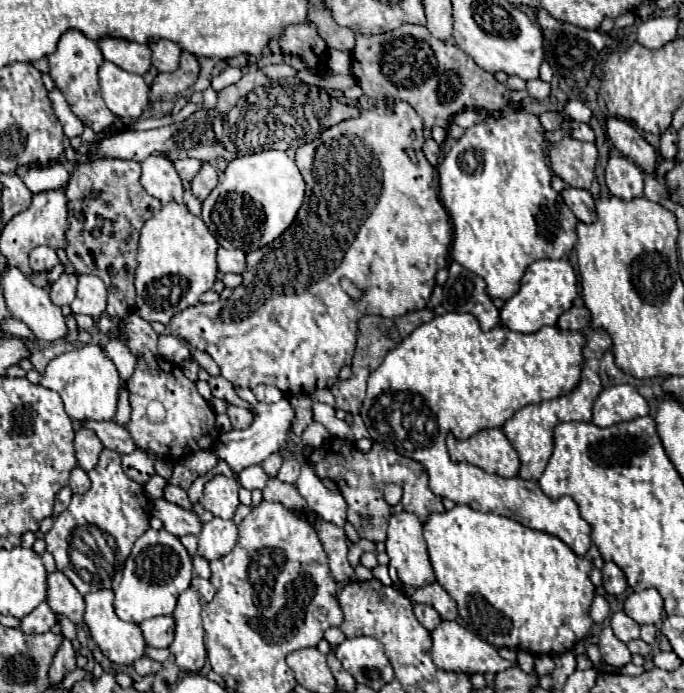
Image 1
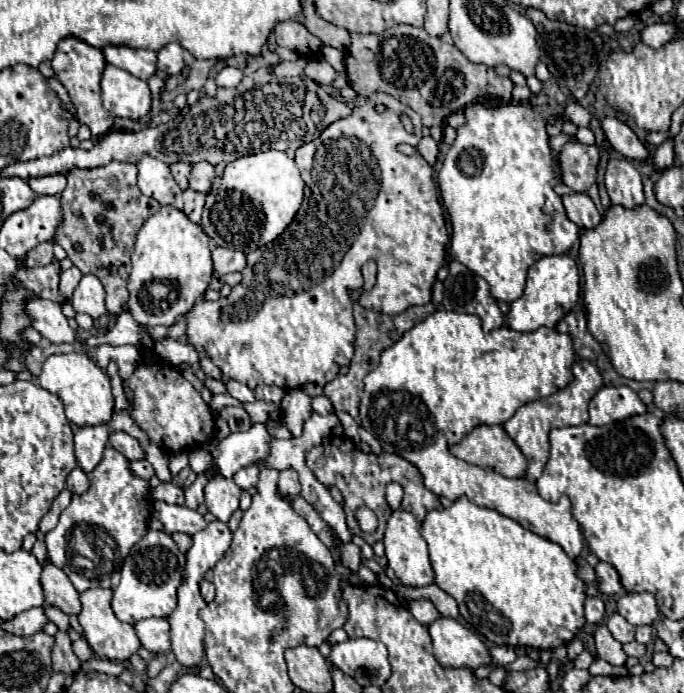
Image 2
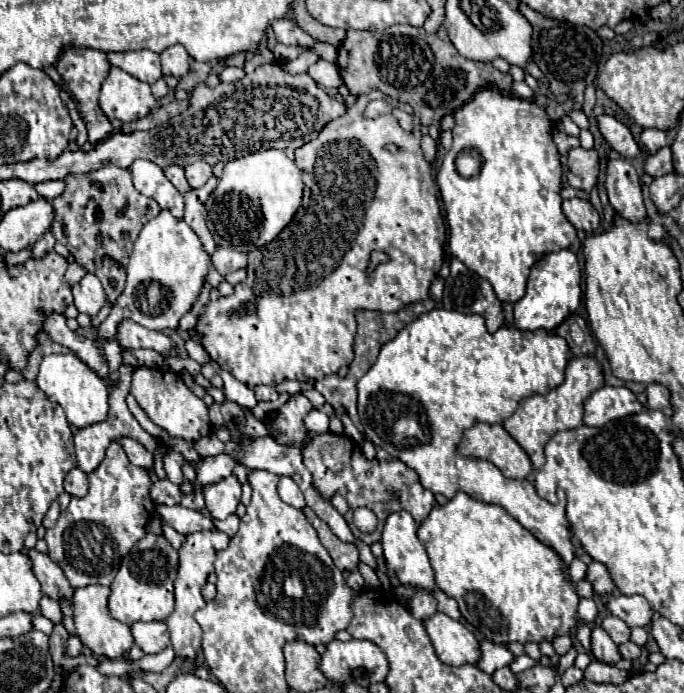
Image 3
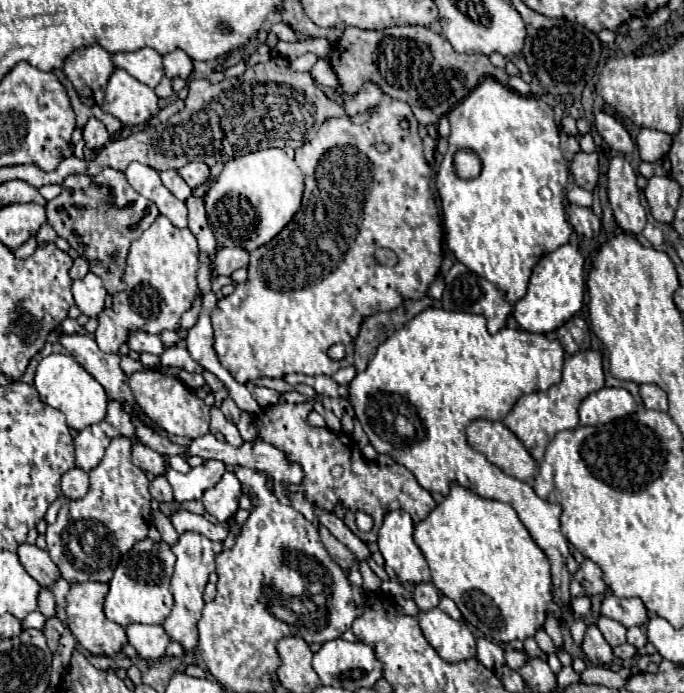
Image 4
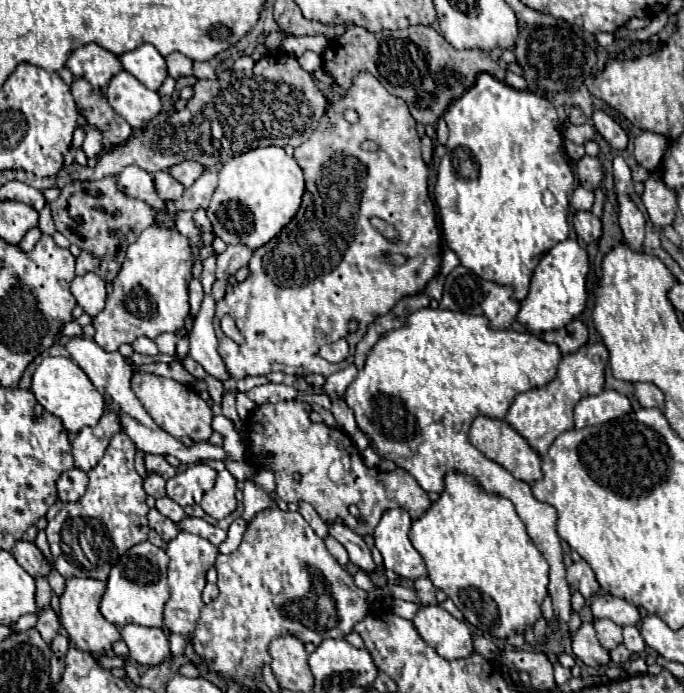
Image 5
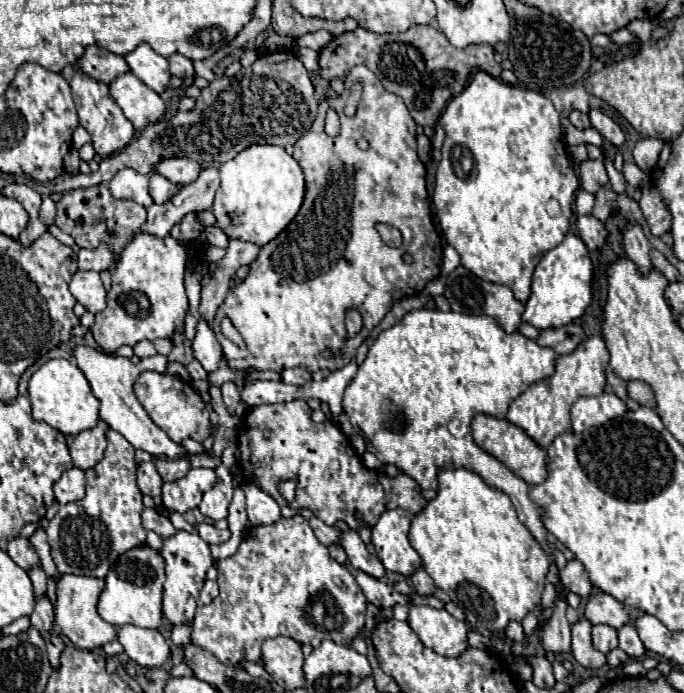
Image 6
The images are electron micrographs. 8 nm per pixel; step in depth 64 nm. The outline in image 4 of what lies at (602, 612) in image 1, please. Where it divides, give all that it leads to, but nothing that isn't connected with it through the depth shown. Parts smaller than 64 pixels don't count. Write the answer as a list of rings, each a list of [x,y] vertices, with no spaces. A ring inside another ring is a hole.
[[[578,596],[578,598],[572,598],[572,612],[574,612],[574,618],[586,618],[590,616],[590,610],[592,604],[590,604],[590,598],[588,596]]]

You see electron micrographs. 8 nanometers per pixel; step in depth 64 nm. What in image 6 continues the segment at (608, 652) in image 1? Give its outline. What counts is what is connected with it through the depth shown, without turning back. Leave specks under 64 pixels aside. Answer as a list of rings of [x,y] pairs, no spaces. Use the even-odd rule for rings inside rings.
[[[588,620],[572,624],[572,656],[586,668],[600,668],[606,664],[606,656],[592,644],[592,624]]]

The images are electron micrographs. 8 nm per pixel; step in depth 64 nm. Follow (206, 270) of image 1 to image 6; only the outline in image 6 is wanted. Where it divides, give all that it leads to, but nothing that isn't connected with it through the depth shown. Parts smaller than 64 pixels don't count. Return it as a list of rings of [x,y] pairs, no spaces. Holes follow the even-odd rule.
[[[138,234],[122,252],[116,268],[112,270],[112,288],[108,292],[108,306],[96,314],[92,328],[78,325],[71,330],[72,336],[84,337],[87,332],[94,334],[96,344],[104,352],[116,352],[120,346],[134,346],[140,340],[154,342],[156,338],[170,338],[176,328],[184,326],[188,312],[188,298],[184,292],[186,274],[186,248],[176,238]]]

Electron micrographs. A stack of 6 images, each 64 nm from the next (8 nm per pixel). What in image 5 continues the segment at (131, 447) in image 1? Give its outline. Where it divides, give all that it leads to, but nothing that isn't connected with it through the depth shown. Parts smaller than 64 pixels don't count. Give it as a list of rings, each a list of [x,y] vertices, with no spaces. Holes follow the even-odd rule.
[[[146,454],[146,456],[144,456],[144,466],[146,466],[150,472],[156,472],[158,476],[162,476],[162,478],[166,478],[166,480],[172,478],[174,474],[178,474],[178,470],[176,470],[174,466],[170,466],[164,456],[156,456],[156,454]]]

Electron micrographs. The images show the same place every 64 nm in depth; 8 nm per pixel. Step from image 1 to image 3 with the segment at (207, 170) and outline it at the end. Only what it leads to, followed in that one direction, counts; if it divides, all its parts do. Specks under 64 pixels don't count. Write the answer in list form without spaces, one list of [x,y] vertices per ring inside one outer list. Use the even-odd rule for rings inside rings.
[[[194,162],[186,166],[186,178],[190,188],[202,188],[210,176],[212,176],[212,166],[206,162]]]

